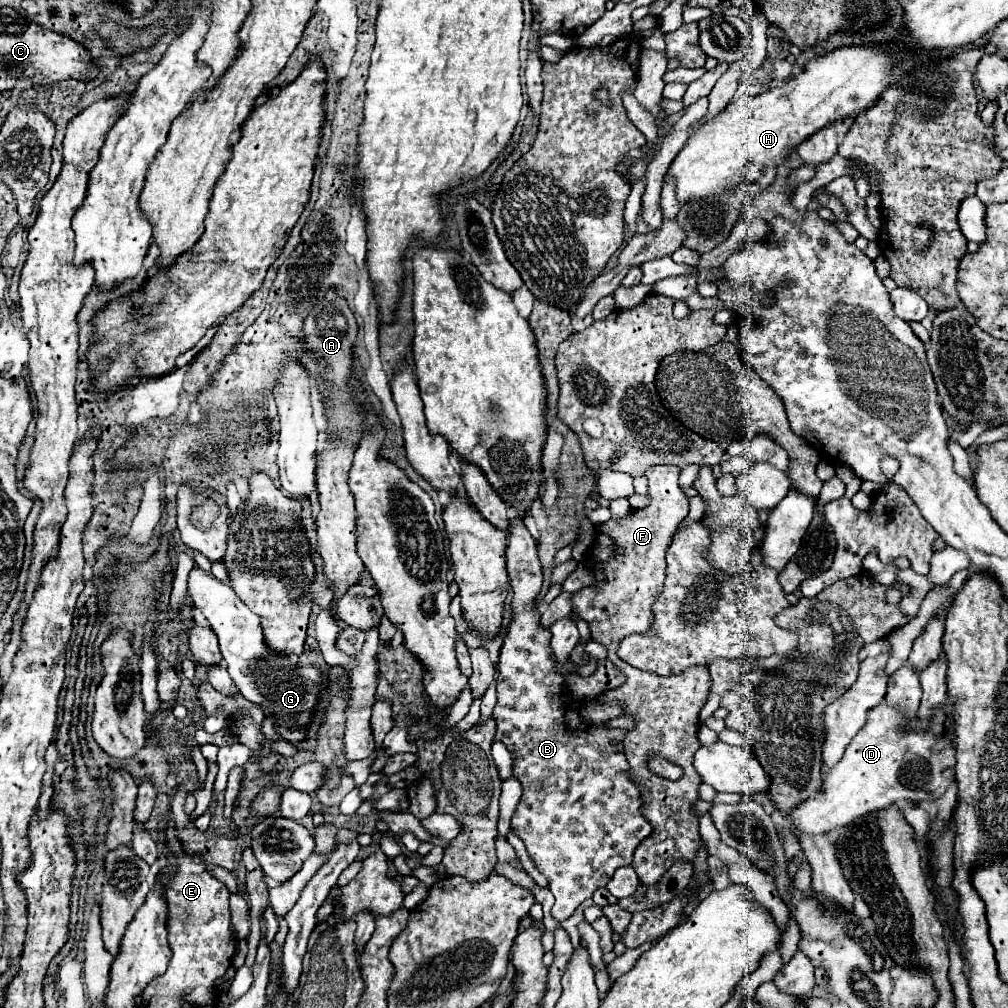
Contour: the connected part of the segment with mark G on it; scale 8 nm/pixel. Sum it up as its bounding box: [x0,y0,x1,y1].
[189,567,321,741]

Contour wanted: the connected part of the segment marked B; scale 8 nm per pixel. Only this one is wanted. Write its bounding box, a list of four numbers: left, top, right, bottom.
[493,515,653,925]

